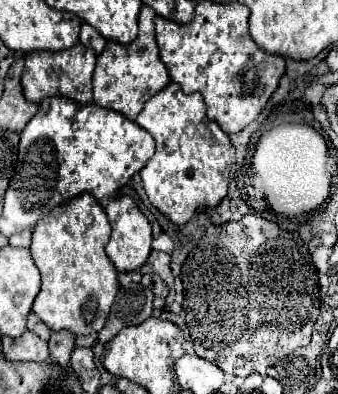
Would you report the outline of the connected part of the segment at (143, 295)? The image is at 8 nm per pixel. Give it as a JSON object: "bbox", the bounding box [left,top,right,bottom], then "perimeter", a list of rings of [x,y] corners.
{"bbox":[98,283,154,343],"perimeter":[[[132,283],[128,289],[120,289],[116,301],[112,305],[110,317],[104,329],[98,333],[100,343],[108,343],[112,337],[120,333],[120,329],[128,325],[138,325],[152,315],[154,295],[148,293],[140,283]]]}

